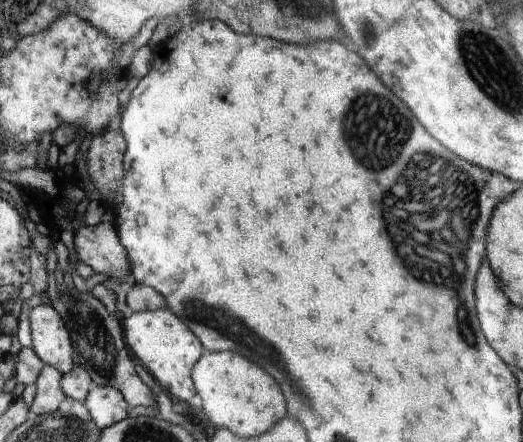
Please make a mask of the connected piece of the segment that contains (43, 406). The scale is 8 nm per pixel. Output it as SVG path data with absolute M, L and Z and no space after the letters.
M44 364L36 386L36 395L29 406L30 415L35 417L51 416L57 412L65 396L60 387L61 374L54 366Z

